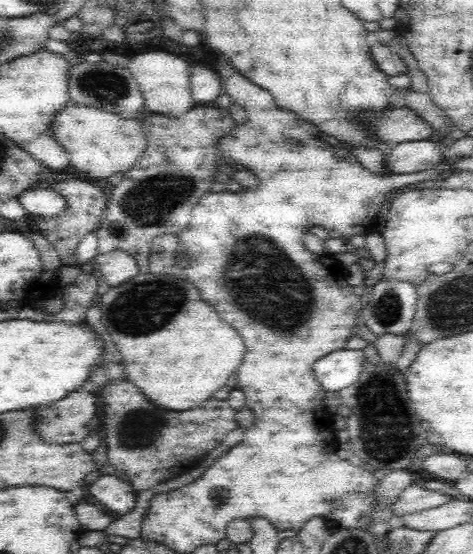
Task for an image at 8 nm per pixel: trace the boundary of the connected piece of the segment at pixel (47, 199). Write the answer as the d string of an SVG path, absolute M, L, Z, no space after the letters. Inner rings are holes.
M51 188L23 190L16 197L26 212L40 217L55 217L66 208L66 198Z

